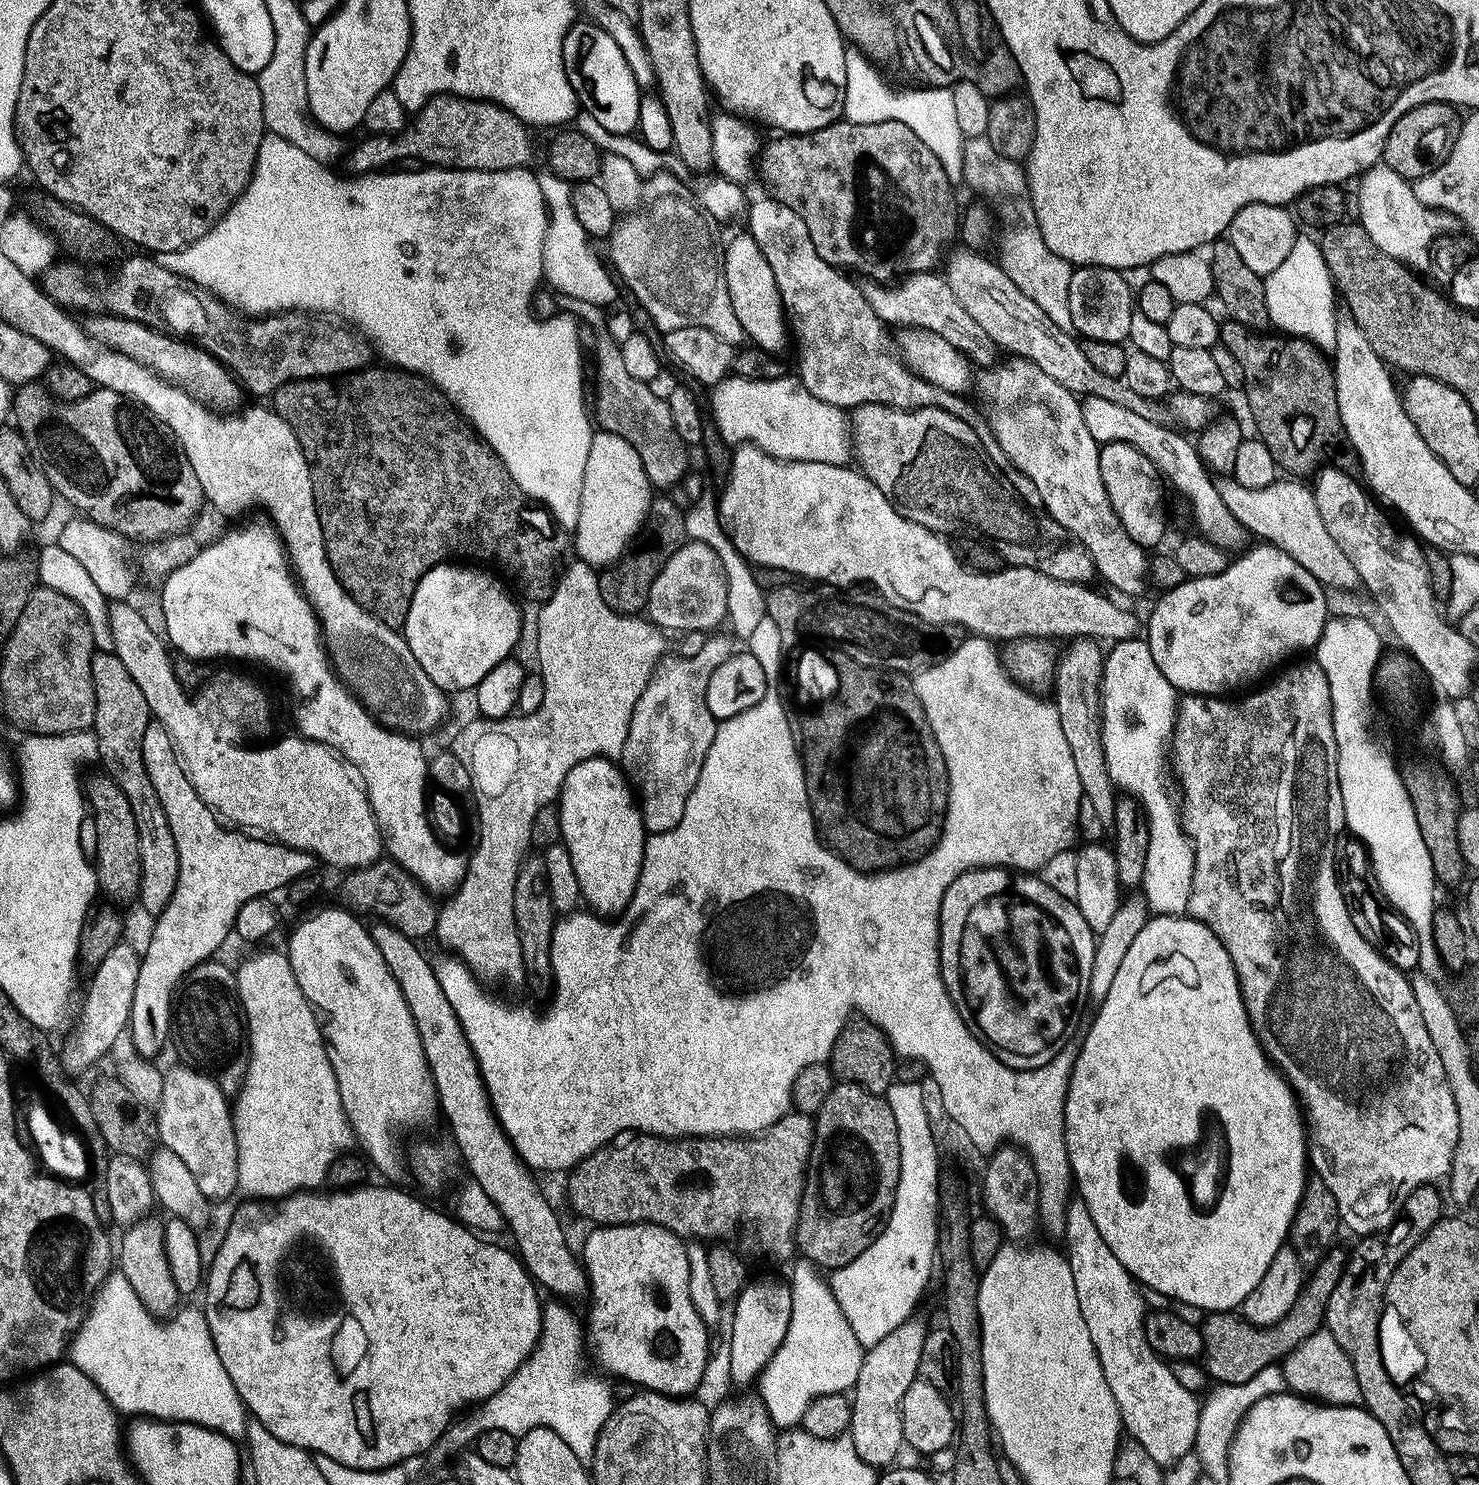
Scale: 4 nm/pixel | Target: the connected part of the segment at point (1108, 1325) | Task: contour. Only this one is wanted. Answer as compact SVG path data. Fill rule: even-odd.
M1072 1198L1068 1201L1068 1209L1064 1218L1064 1235L1062 1243L1068 1247L1066 1259L1070 1266L1070 1274L1074 1274L1074 1290L1078 1290L1078 1310L1082 1310L1082 1322L1086 1322L1086 1331L1090 1333L1090 1342L1094 1342L1094 1350L1098 1354L1098 1362L1102 1362L1102 1374L1106 1374L1106 1386L1110 1386L1110 1394L1114 1394L1114 1402L1118 1402L1123 1429L1133 1440L1137 1440L1161 1466L1171 1466L1178 1458L1193 1451L1198 1430L1198 1414L1201 1401L1197 1393L1186 1390L1170 1374L1167 1363L1146 1342L1144 1318L1146 1307L1140 1297L1141 1289L1132 1275L1114 1258L1114 1250L1106 1246L1104 1239L1098 1234L1098 1226L1094 1226L1094 1218L1090 1218L1090 1210L1084 1201Z

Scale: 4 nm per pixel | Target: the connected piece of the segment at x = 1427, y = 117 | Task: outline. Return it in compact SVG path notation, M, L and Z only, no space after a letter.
M1426 102L1422 106L1414 106L1414 110L1406 110L1406 114L1402 114L1394 122L1390 134L1383 142L1383 167L1394 170L1409 182L1415 182L1430 174L1434 167L1431 156L1443 157L1450 147L1454 129L1458 124L1456 113L1457 109L1453 105L1442 102Z

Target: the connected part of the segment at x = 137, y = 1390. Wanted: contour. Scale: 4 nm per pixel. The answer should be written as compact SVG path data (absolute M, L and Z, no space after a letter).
M119 1270L109 1272L103 1284L96 1289L88 1315L70 1341L70 1360L78 1370L82 1370L82 1374L95 1382L102 1394L106 1394L117 1413L125 1417L200 1424L231 1438L240 1438L247 1433L250 1413L234 1382L230 1382L230 1374L226 1374L222 1358L218 1358L203 1311L199 1307L184 1306L165 1320L151 1316L146 1306L138 1302L138 1294L130 1290L130 1282L126 1282Z

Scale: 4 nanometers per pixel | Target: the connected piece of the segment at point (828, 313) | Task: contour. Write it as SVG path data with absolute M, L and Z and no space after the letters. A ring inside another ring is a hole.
M771 198L756 200L748 212L747 231L752 233L754 242L762 250L766 262L770 262L770 270L774 270L776 285L785 309L790 313L789 329L794 348L796 344L796 358L798 360L797 377L812 396L818 397L835 408L854 410L863 404L884 404L888 408L931 408L933 406L954 414L976 434L977 441L984 453L997 466L1008 464L1008 456L1002 450L998 438L992 433L992 426L988 423L985 413L979 412L972 404L967 404L963 395L948 393L938 389L928 381L924 381L918 374L911 371L899 355L894 351L894 344L888 341L886 325L880 319L869 297L864 296L847 280L847 275L824 263L820 253L812 244L812 239L803 229L804 223L794 210L785 204L780 204Z

